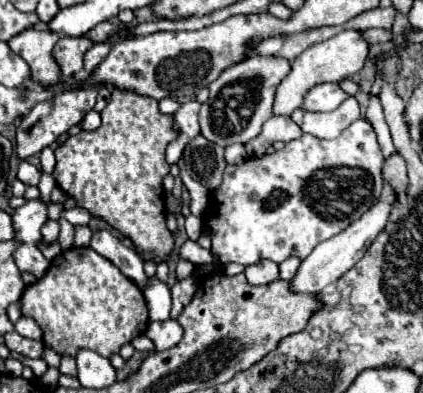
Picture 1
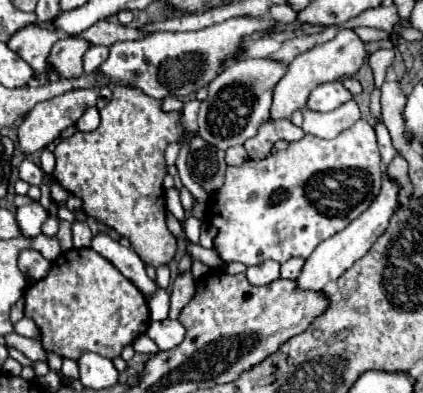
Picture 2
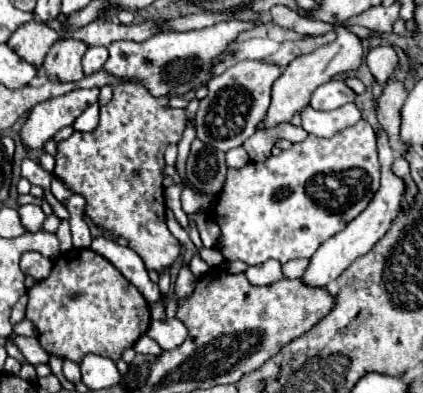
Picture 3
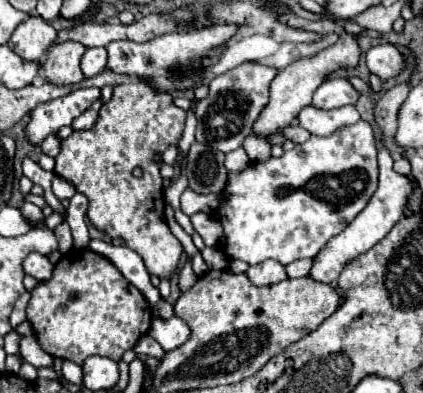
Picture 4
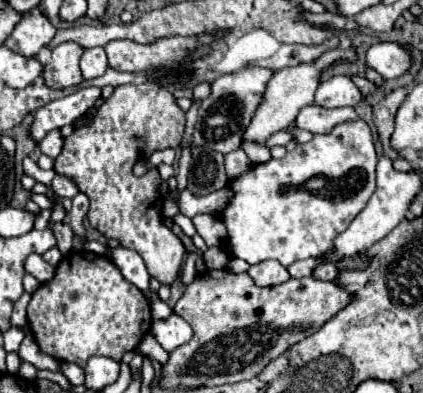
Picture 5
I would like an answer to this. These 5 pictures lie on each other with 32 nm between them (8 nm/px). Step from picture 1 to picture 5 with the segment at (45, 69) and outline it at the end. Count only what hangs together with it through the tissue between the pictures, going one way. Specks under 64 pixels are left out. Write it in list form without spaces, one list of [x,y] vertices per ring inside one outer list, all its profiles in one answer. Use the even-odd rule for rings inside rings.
[[[32,10],[22,14],[22,20],[14,26],[4,46],[8,46],[16,54],[30,58],[36,56],[40,48],[48,44],[48,40],[52,40],[54,32],[56,28],[50,24],[48,16],[42,14],[40,10]]]

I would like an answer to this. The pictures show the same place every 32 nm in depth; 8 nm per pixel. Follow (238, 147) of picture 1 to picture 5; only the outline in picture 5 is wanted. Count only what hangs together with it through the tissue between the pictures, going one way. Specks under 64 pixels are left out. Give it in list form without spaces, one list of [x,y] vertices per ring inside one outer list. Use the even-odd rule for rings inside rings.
[[[238,148],[238,150],[234,150],[226,156],[226,174],[228,174],[230,180],[242,176],[250,168],[252,168],[252,162],[250,162],[250,158],[246,156],[246,152],[242,148]]]

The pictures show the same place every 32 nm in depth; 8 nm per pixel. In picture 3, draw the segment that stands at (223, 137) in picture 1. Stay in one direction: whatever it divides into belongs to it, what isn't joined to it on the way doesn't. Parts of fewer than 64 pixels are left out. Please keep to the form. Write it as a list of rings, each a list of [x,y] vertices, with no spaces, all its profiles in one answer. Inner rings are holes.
[[[244,60],[228,68],[224,74],[214,76],[208,82],[208,96],[200,100],[200,108],[196,112],[196,138],[222,152],[242,146],[244,140],[256,132],[256,124],[268,110],[270,88],[276,76],[280,76],[278,66],[258,60]]]

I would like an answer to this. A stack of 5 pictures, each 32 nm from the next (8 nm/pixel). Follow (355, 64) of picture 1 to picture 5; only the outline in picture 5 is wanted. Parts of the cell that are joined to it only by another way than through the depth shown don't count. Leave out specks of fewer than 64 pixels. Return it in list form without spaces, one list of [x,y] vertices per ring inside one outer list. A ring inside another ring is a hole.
[[[336,48],[336,50],[326,52],[324,56],[320,56],[320,60],[316,60],[316,64],[298,64],[296,68],[282,68],[282,70],[274,72],[270,82],[266,84],[264,100],[258,104],[258,108],[256,108],[256,112],[252,116],[252,122],[246,128],[242,140],[244,142],[254,142],[254,144],[266,144],[266,140],[274,132],[278,132],[278,130],[282,130],[282,128],[286,128],[286,126],[290,126],[294,122],[300,108],[314,102],[314,92],[316,92],[316,88],[320,84],[320,72],[324,68],[328,68],[336,60],[354,60],[354,58],[356,58],[354,48],[348,48],[348,50]]]

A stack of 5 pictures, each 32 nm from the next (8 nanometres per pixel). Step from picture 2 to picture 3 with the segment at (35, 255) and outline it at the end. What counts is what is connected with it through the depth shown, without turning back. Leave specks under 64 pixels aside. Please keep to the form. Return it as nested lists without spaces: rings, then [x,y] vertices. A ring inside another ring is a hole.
[[[26,252],[20,260],[20,268],[24,274],[28,274],[40,282],[40,280],[48,278],[48,274],[52,272],[52,260],[44,258],[38,252]]]

